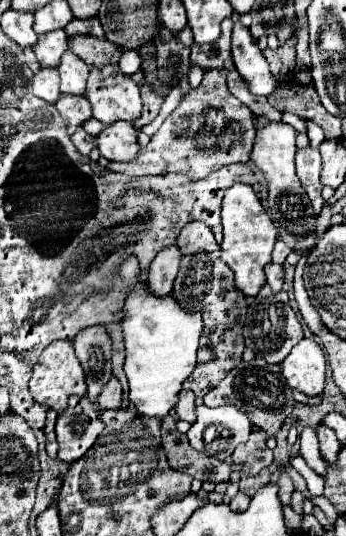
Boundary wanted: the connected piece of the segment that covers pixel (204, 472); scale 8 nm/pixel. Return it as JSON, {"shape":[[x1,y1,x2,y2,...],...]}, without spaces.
{"shape":[[170,415,162,419,162,447,166,451,170,467,188,473,194,479,218,483,218,481,228,481,232,473,232,467,228,463,194,451,186,435,176,429,176,421]]}

